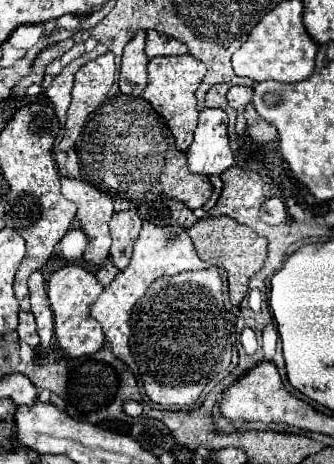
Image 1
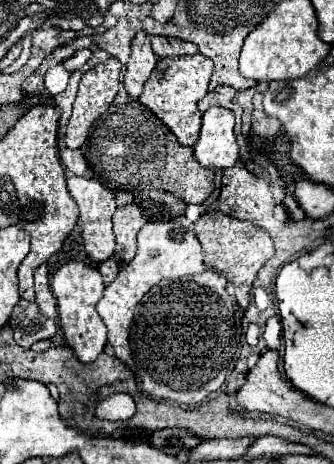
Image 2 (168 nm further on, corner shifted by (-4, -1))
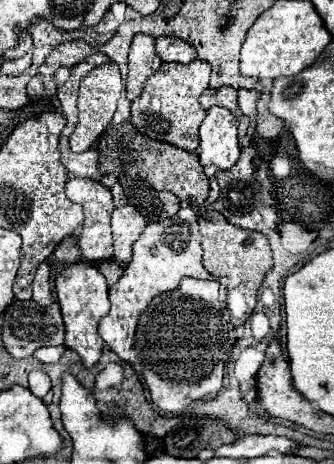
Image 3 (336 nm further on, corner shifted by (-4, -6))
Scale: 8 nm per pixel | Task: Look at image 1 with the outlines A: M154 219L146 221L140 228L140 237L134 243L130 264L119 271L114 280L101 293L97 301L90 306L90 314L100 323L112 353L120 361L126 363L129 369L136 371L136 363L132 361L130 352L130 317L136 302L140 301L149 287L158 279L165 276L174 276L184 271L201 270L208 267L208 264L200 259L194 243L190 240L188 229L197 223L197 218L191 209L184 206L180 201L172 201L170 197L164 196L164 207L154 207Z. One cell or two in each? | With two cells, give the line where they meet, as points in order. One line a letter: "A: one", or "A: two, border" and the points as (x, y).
A: one

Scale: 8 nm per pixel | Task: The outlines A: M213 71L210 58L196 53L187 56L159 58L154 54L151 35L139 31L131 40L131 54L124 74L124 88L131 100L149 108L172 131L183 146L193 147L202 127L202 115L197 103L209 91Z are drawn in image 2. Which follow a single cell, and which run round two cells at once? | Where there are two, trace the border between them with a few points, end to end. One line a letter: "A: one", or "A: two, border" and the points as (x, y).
A: two, border (159, 58), (145, 80), (137, 99)

